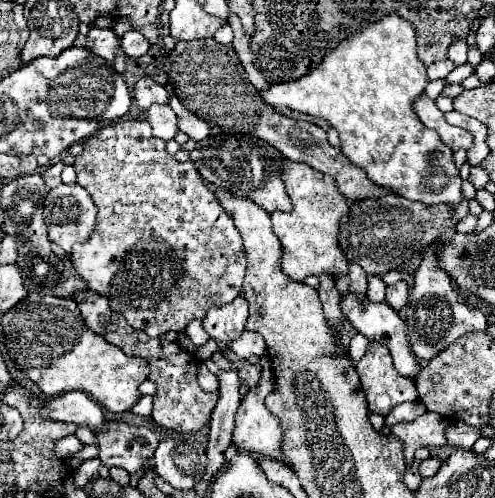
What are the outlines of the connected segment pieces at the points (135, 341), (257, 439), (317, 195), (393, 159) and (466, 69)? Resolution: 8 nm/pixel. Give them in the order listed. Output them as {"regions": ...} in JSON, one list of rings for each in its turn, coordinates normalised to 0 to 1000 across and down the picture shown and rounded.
{"regions":[[[[186,582],[158,586],[149,606],[158,610],[166,639],[182,663],[198,667],[214,687],[246,699],[251,711],[283,715],[299,727],[299,735],[303,735],[299,763],[319,775],[319,783],[311,791],[311,819],[307,819],[307,839],[319,855],[364,867],[364,871],[384,871],[420,851],[420,787],[412,787],[400,775],[400,763],[396,763],[400,723],[392,711],[372,707],[368,699],[356,695],[356,687],[335,687],[331,675],[299,679],[291,667],[271,663],[251,643],[246,631],[238,631],[222,618],[222,610],[210,594],[202,594]]],[[[529,755],[525,771],[517,779],[501,783],[501,791],[489,799],[489,807],[481,815],[481,827],[477,827],[477,859],[473,859],[473,871],[469,871],[469,888],[473,888],[477,900],[497,904],[505,912],[529,912],[529,916],[558,920],[558,924],[574,928],[574,920],[566,916],[566,876],[570,876],[570,863],[566,863],[562,839],[549,835],[545,823],[533,811],[533,799],[549,783],[554,783],[554,759],[549,755]]],[[[582,321],[574,329],[570,361],[594,414],[586,430],[549,426],[549,458],[574,502],[570,514],[574,550],[598,566],[614,566],[614,558],[630,550],[671,550],[675,558],[699,554],[703,522],[695,506],[683,498],[683,454],[687,442],[703,430],[703,406],[683,386],[675,357],[638,345],[630,333],[614,325]]],[[[780,36],[723,60],[715,68],[715,80],[695,80],[691,88],[683,88],[683,96],[655,112],[651,129],[638,133],[638,141],[630,141],[626,149],[590,165],[574,165],[574,173],[590,169],[586,197],[533,201],[549,213],[578,213],[598,225],[655,237],[663,249],[675,249],[691,285],[687,301],[695,305],[695,313],[703,313],[703,321],[735,337],[735,345],[756,369],[788,378],[804,394],[853,410],[925,410],[925,402],[937,402],[937,394],[929,369],[933,357],[917,325],[917,309],[877,261],[861,257],[844,241],[832,217],[836,201],[857,185],[865,165],[869,161],[861,153],[861,133],[840,108],[836,52],[816,44],[812,36]]],[[[949,129],[925,133],[925,137],[917,137],[917,141],[901,153],[901,169],[925,169],[925,165],[941,161],[949,149],[958,149],[958,137],[954,137]]]]}

